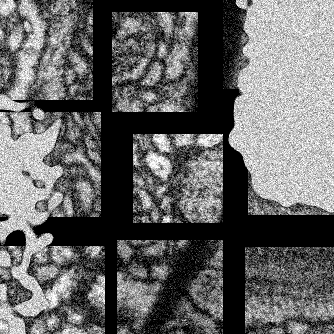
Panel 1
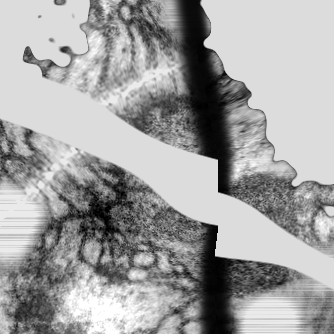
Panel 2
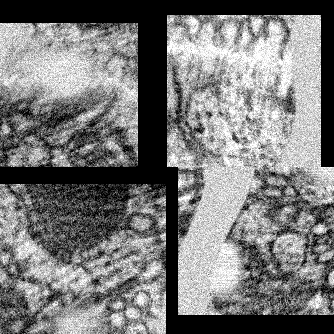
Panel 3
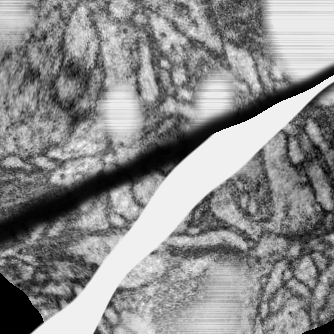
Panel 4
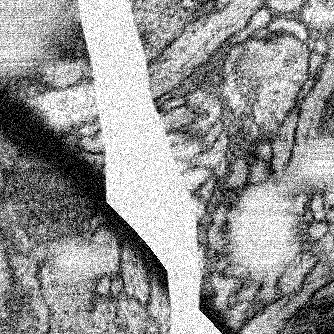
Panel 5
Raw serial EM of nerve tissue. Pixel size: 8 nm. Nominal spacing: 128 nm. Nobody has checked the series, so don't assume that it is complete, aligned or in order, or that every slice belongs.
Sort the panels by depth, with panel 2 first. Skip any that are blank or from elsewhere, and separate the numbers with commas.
2, 1, 5, 4, 3

